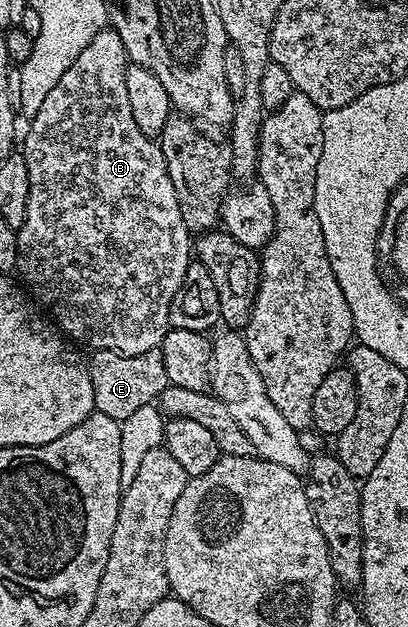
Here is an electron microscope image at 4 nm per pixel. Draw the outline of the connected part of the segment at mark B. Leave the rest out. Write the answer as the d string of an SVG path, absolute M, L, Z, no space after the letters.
M104 29L96 33L67 73L63 73L55 89L44 98L35 117L28 120L29 132L25 135L23 148L29 174L27 217L17 232L17 271L25 278L24 286L31 292L32 298L52 316L56 326L74 344L86 343L93 351L117 351L121 355L138 355L160 348L163 337L171 330L171 301L175 293L179 293L179 285L183 285L183 277L191 262L191 232L187 225L183 225L183 213L179 213L179 201L175 197L175 185L171 185L171 177L167 173L167 161L160 146L150 136L144 135L139 125L135 125L135 117L131 117L131 105L127 98L127 69L130 66L129 54L117 31Z

